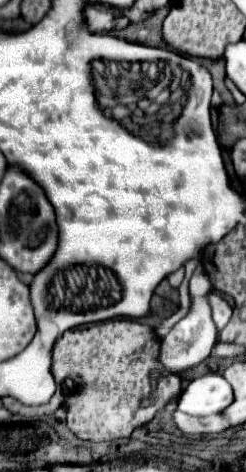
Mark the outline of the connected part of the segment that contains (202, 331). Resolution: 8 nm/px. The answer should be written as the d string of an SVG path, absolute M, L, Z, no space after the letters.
M199 265L189 281L189 291L191 291L191 299L193 299L193 305L191 305L191 311L187 313L187 317L183 317L171 331L169 335L161 341L161 353L159 353L159 365L167 371L167 373L173 373L173 375L179 375L183 371L189 371L193 367L197 367L201 361L205 361L211 353L211 347L215 345L215 337L217 337L217 331L215 331L215 323L211 319L211 309L209 309L209 303L207 303L207 293L211 291L211 283L209 283L209 277L205 273L205 269Z

